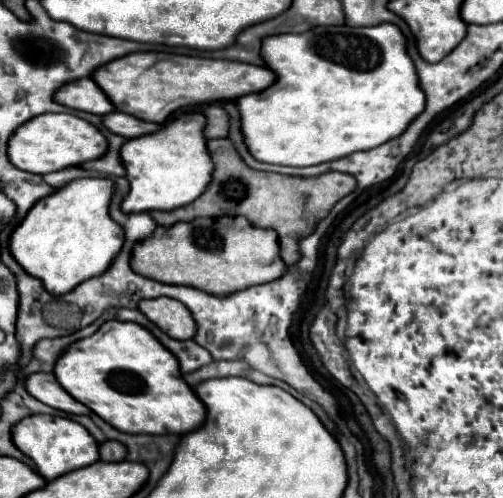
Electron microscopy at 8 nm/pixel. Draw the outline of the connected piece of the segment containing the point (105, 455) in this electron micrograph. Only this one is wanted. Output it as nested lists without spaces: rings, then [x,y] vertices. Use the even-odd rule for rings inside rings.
[[[105,440],[105,442],[99,444],[99,458],[103,462],[119,462],[119,460],[125,460],[125,454],[127,454],[127,448],[121,442]]]

